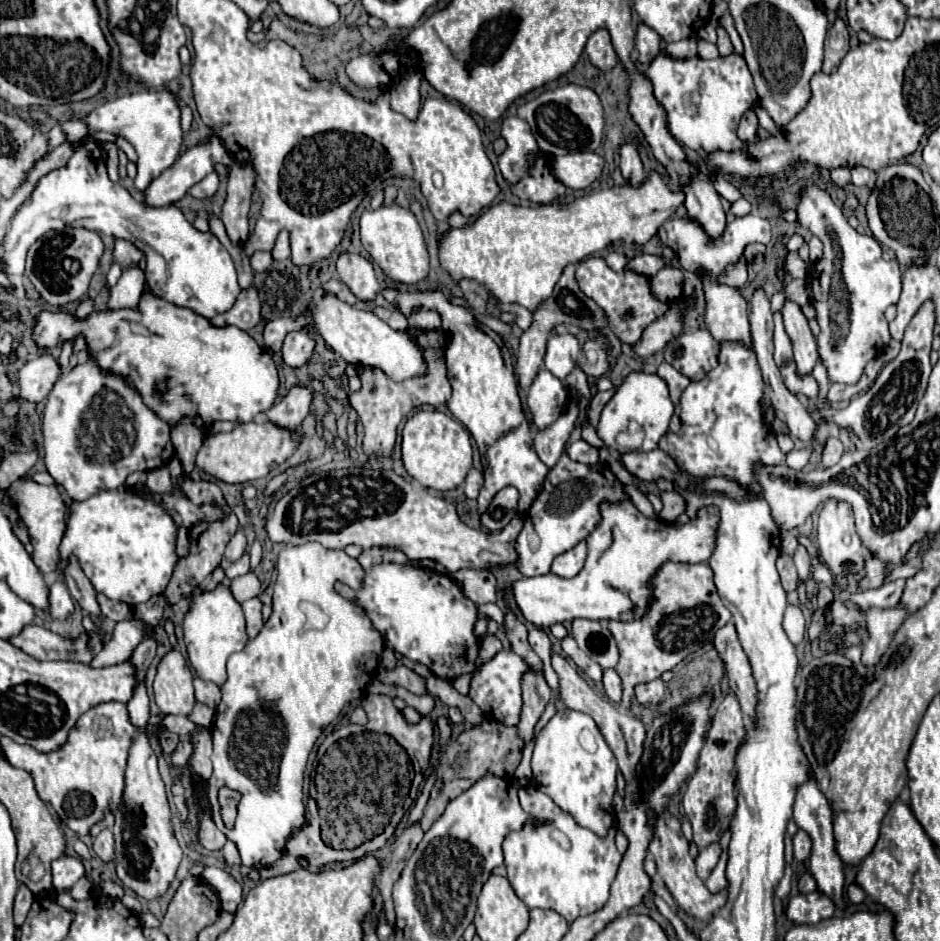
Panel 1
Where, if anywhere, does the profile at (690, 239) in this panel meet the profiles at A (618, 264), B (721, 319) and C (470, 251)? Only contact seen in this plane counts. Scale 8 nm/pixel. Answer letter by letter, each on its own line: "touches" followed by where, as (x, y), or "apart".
A: apart
B: touches (706, 272)
C: touches (663, 222)

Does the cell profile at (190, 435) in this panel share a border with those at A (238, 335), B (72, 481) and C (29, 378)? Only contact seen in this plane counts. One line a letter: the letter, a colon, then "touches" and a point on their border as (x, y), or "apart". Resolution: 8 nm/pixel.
A: touches (193, 424)
B: touches (172, 442)
C: apart

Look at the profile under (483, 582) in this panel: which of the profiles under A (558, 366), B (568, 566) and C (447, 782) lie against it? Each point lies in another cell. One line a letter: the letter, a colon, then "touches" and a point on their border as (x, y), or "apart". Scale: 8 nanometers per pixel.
A: apart
B: apart
C: apart

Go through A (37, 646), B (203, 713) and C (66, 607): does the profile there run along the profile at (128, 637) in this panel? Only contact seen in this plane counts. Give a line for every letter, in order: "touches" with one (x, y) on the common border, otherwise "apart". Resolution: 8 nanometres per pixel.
A: touches (96, 654)
B: apart
C: apart

